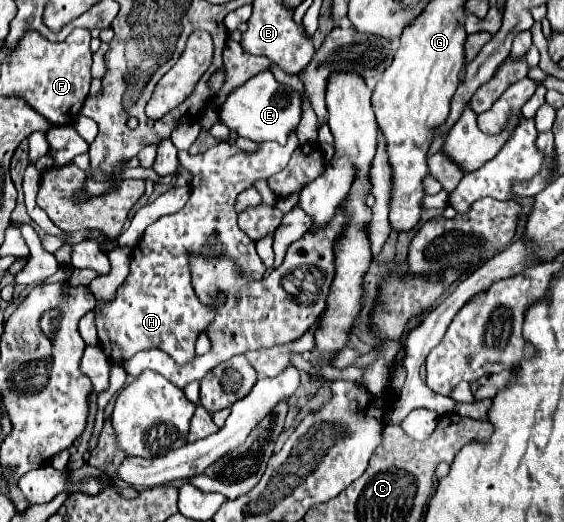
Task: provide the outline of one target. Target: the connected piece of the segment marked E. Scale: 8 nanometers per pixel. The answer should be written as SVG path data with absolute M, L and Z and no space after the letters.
M262 71L232 91L218 115L228 129L238 131L242 137L252 141L276 141L284 145L288 135L298 129L302 119L302 93L280 85L270 71Z

